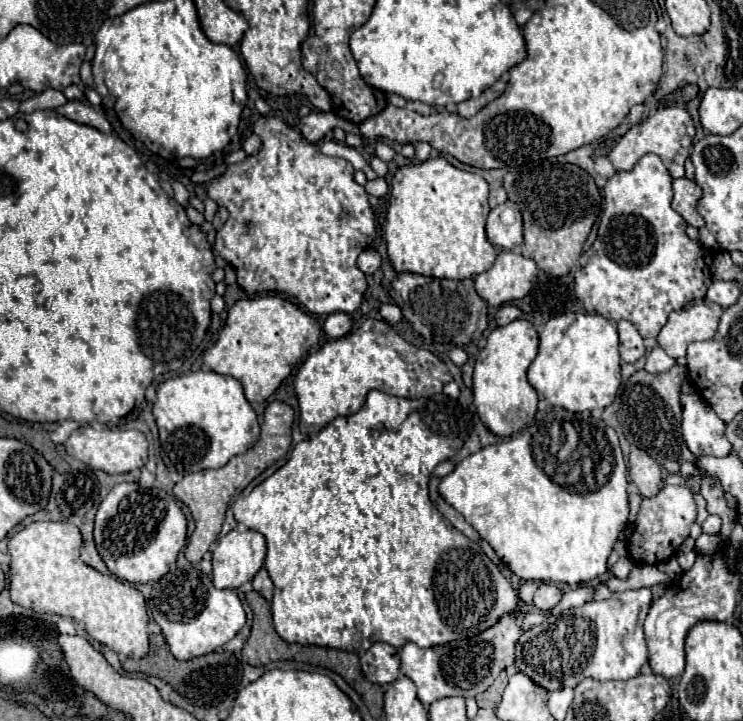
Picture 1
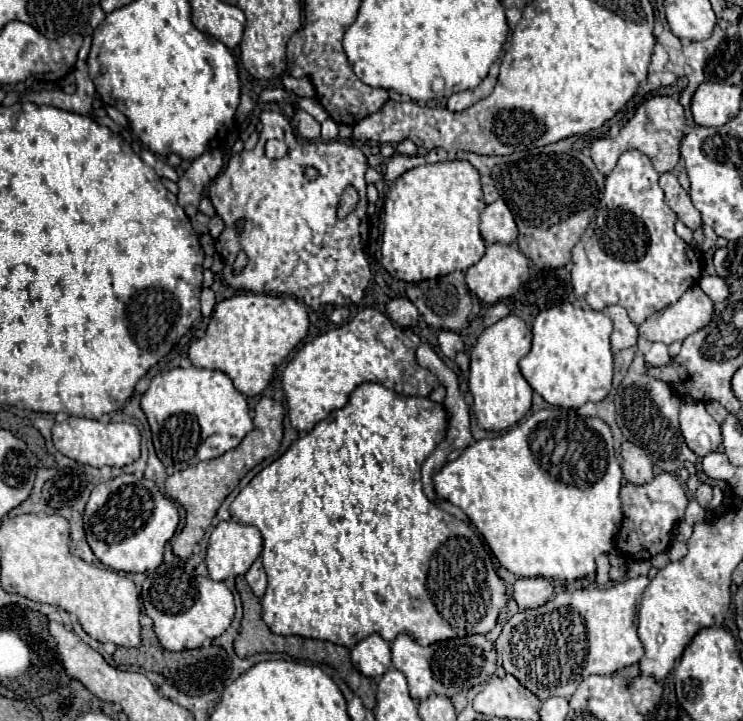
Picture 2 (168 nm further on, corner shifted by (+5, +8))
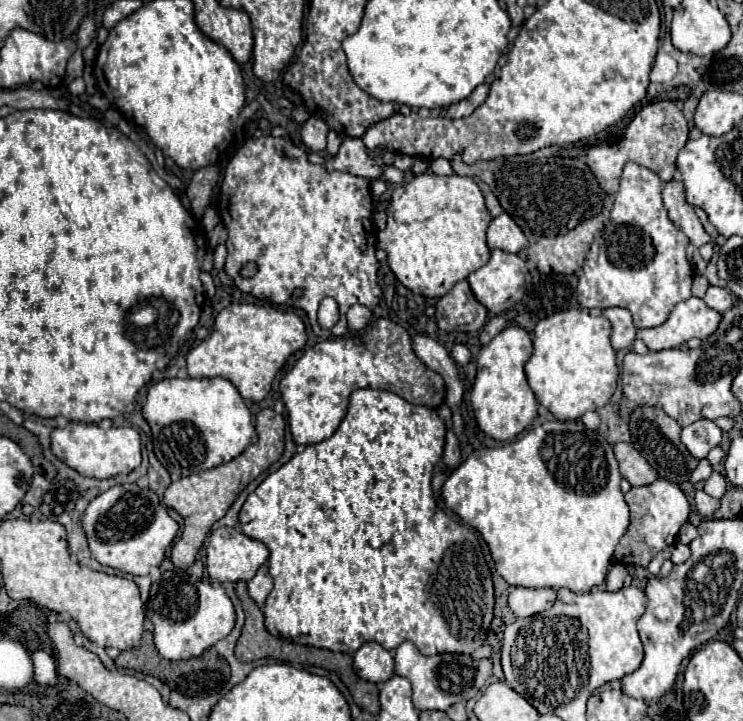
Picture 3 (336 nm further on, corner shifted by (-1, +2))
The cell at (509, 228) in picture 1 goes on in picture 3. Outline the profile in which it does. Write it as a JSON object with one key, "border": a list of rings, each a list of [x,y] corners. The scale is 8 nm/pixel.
{"border":[[[501,213],[489,223],[487,245],[489,249],[503,249],[507,253],[519,253],[523,247],[527,247],[527,237],[507,213]]]}

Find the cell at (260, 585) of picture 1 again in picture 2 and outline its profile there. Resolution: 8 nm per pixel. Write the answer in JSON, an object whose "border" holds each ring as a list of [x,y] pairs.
{"border":[[[257,559],[257,561],[249,567],[249,571],[245,573],[245,579],[247,579],[249,587],[253,589],[253,593],[255,593],[257,597],[263,597],[263,593],[265,593],[265,589],[267,589],[267,573],[265,573],[265,569],[263,569],[263,565],[261,565],[261,559]]]}

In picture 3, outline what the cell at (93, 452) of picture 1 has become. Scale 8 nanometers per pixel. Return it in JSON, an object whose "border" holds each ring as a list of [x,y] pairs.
{"border":[[[71,421],[65,429],[53,429],[51,451],[77,473],[93,479],[109,479],[119,473],[131,473],[141,463],[141,437],[133,427],[111,427],[103,431],[95,423]]]}

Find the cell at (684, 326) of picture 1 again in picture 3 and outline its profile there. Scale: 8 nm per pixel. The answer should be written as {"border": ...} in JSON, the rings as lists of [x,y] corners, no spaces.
{"border":[[[691,297],[681,301],[671,311],[669,319],[653,329],[639,329],[637,339],[641,339],[649,351],[663,351],[681,347],[689,339],[707,339],[715,333],[721,323],[721,313],[709,309],[703,299]]]}

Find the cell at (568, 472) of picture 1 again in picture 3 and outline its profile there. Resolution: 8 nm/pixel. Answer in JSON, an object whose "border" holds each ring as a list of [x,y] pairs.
{"border":[[[547,421],[539,427],[535,427],[533,431],[517,437],[513,443],[507,443],[503,447],[493,447],[493,449],[483,447],[483,449],[473,451],[455,471],[449,473],[449,477],[443,485],[443,501],[465,523],[469,523],[471,527],[475,527],[481,533],[481,537],[489,545],[489,551],[491,551],[491,557],[495,561],[497,573],[509,585],[527,587],[527,589],[541,589],[541,587],[561,589],[561,587],[567,587],[573,593],[587,593],[587,591],[591,591],[591,587],[597,587],[597,585],[605,583],[605,575],[607,575],[613,551],[615,551],[621,535],[629,527],[629,507],[623,499],[619,483],[621,483],[621,475],[619,475],[617,459],[613,455],[613,447],[601,435],[591,433],[587,427],[583,427],[581,421]]]}

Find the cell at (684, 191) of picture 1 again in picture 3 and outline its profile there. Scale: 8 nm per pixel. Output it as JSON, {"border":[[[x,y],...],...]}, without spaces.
{"border":[[[681,181],[665,183],[663,205],[669,213],[669,219],[675,223],[675,227],[681,229],[695,247],[701,247],[701,245],[711,241],[711,237],[705,233],[699,217],[695,215],[695,209],[687,203],[687,199],[683,195],[683,183]]]}

